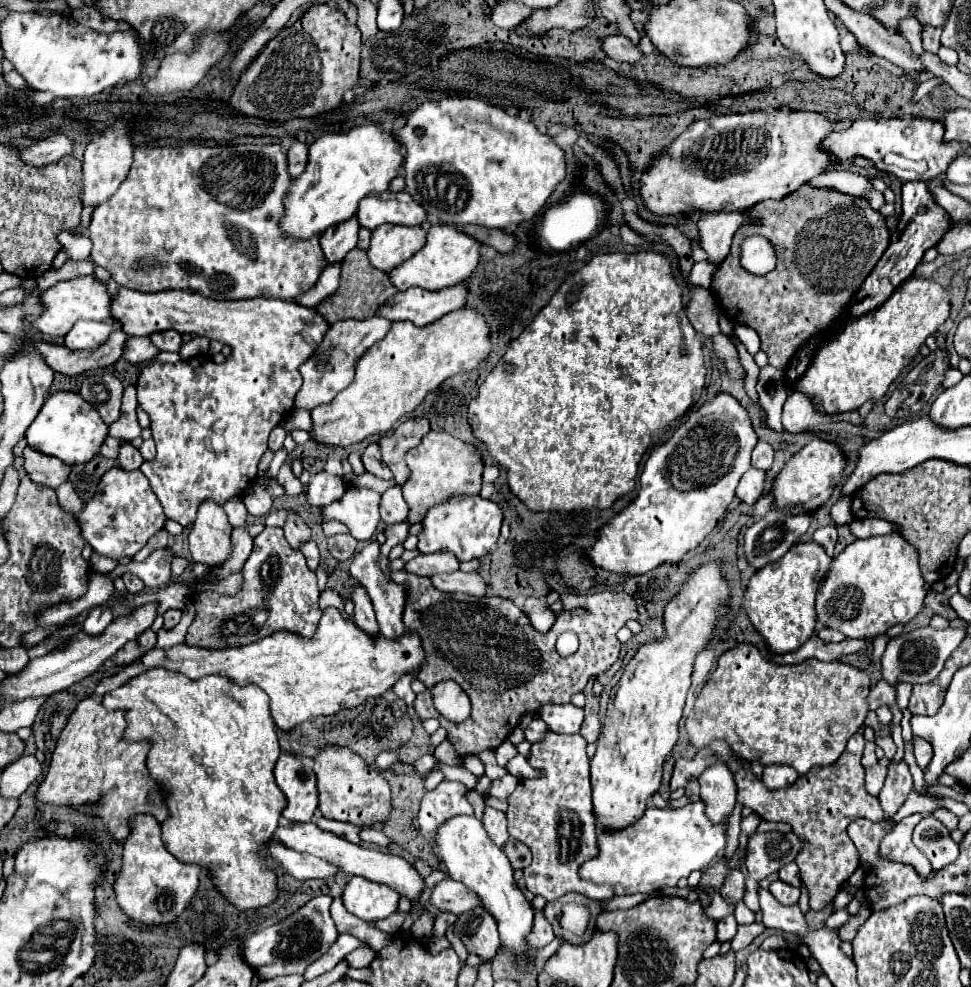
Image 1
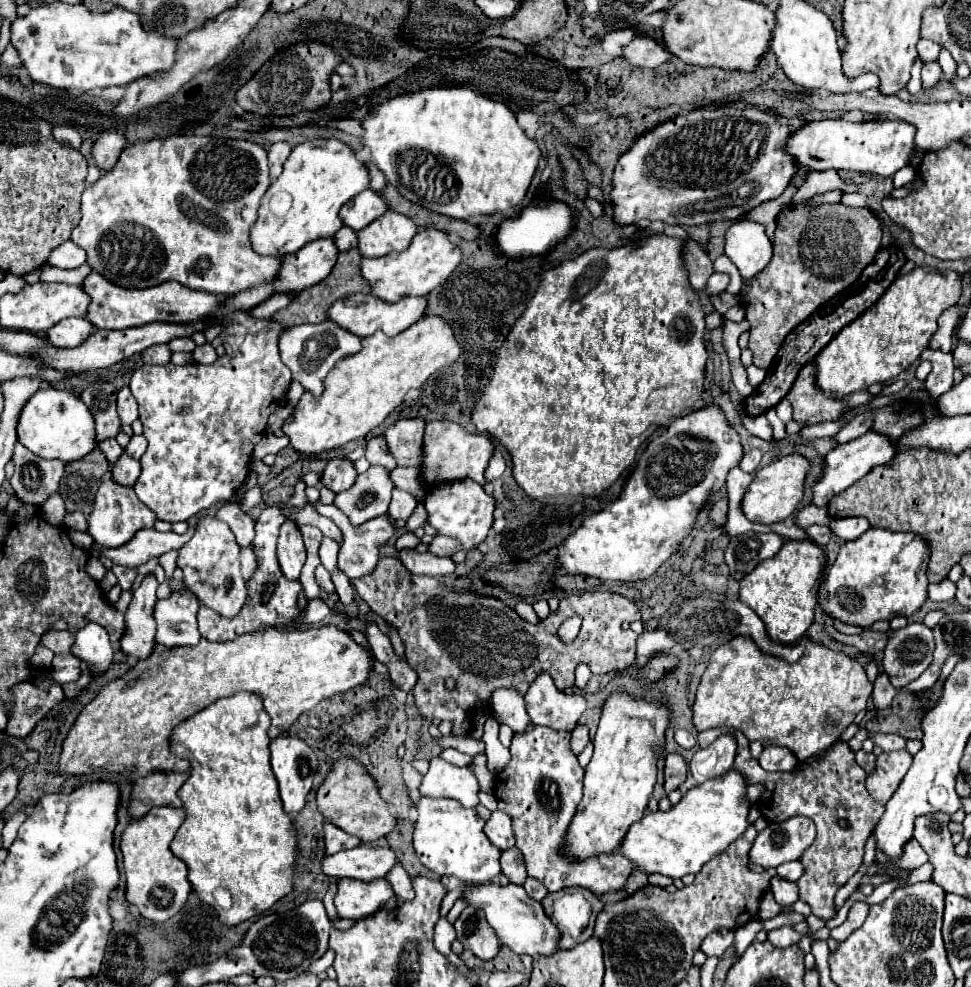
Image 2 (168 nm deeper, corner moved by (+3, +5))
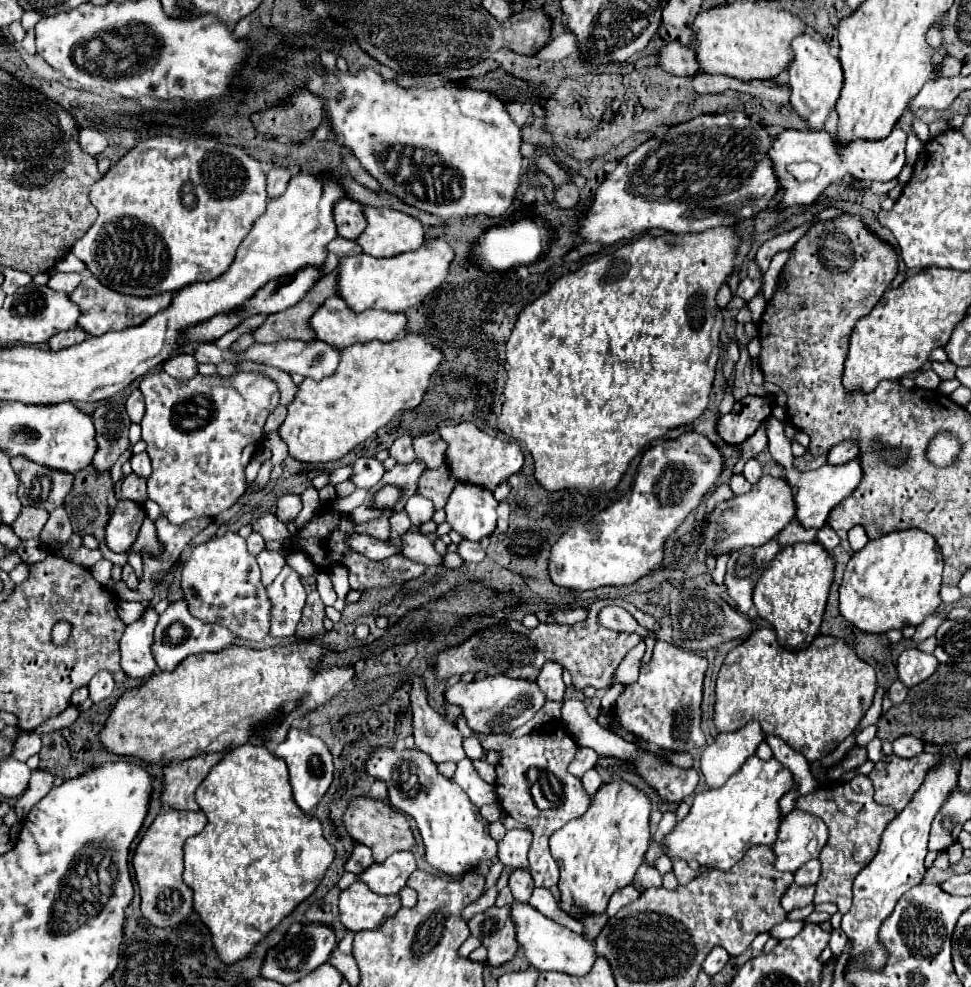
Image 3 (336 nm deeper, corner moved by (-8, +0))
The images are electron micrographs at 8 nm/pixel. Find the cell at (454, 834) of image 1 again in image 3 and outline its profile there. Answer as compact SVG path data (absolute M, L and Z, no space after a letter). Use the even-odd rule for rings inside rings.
M377 745L363 765L365 773L387 783L389 803L393 809L415 819L425 843L427 863L449 877L461 877L467 869L475 869L481 861L491 861L497 855L497 843L487 833L487 821L479 815L479 807L469 797L437 771L429 755L417 749L399 749Z

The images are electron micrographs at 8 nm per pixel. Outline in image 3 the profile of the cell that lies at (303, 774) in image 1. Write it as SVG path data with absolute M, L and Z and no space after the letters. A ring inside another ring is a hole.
M291 727L285 741L275 747L273 755L281 757L287 763L289 775L291 775L293 797L305 813L311 813L315 809L315 805L323 799L323 795L327 793L327 789L333 781L333 759L331 759L327 745L319 737L313 737L311 733L307 733L303 729Z

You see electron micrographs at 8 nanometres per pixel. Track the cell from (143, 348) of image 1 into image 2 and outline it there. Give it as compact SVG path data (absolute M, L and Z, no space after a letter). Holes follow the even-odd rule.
M166 344L150 346L150 348L140 352L144 364L166 364L166 362L170 362L170 354L172 352L170 352L170 348Z

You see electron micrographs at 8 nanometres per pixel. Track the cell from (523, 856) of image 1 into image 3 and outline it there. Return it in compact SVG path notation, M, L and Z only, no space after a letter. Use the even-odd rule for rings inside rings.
M515 869L509 877L509 889L515 897L515 901L519 903L527 903L531 893L533 893L533 879L531 879L531 873L529 871L521 871L521 869Z

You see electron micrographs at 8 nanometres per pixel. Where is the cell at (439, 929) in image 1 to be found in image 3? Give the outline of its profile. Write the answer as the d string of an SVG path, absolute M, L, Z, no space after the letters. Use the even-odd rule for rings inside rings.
M497 859L497 861L493 861L491 863L491 867L489 867L489 873L487 873L487 883L485 883L485 887L489 889L489 887L493 887L493 883L499 879L499 875L501 875L501 871L503 871L503 863Z

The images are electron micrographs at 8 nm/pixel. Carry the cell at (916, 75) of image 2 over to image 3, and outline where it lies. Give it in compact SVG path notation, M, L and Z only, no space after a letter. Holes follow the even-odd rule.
M912 130L906 142L906 164L911 163L911 165L914 165L924 146L925 145L918 139L915 132Z

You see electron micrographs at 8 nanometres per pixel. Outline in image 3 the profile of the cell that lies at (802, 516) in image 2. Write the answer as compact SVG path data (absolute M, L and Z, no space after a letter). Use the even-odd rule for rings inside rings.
M791 521L789 527L785 527L785 531L777 535L777 543L783 547L797 541L815 541L815 535L817 535L817 529L805 529L797 521Z

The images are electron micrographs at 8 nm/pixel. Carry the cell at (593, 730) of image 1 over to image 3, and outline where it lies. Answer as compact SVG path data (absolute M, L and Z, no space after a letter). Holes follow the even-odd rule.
M581 747L575 755L575 759L569 763L569 773L571 775L577 775L577 777L583 777L585 771L589 771L597 761L597 753L593 749L587 749L587 747Z

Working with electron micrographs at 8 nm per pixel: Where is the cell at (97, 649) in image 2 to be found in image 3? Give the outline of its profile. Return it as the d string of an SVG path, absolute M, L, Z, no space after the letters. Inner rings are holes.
M99 671L91 681L89 681L89 699L93 703L101 703L105 697L111 695L115 687L113 675L109 671Z

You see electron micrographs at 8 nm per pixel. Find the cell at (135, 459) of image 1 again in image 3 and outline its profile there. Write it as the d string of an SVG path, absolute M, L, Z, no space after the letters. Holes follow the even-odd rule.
M135 473L127 475L121 483L121 495L123 499L129 499L129 501L135 501L139 505L143 505L147 501L147 487L145 487L145 479L139 479Z

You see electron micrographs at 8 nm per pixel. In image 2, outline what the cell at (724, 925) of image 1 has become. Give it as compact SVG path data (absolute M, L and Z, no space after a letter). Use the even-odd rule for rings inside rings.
M716 930L714 934L708 934L700 946L700 950L706 956L722 956L728 946L734 942L734 930Z

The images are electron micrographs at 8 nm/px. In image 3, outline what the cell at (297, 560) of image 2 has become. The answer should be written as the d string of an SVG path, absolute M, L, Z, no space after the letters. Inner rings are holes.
M285 565L277 579L267 585L267 593L273 603L271 637L291 637L301 619L301 611L307 597L299 573Z

